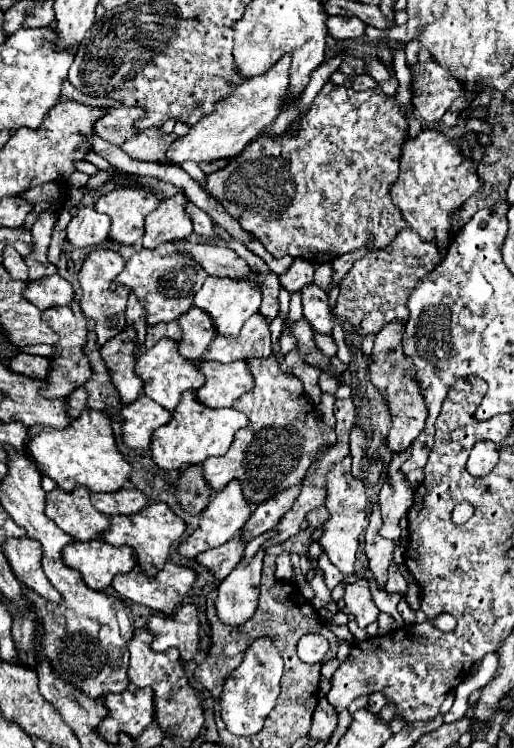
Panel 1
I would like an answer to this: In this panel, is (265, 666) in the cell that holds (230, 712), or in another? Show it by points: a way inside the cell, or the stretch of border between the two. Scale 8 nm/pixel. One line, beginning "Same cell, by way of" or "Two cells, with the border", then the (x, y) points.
Same cell, by way of (244, 683)

